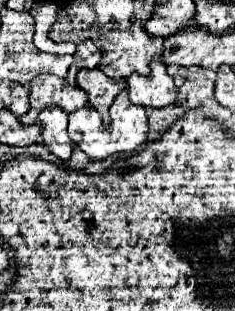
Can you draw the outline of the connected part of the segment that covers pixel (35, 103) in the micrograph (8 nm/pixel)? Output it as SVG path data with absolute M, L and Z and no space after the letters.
M40 74L30 82L30 110L20 118L22 124L34 124L40 110L46 106L60 106L68 114L88 104L88 96L78 86L70 86L64 78L54 74Z

